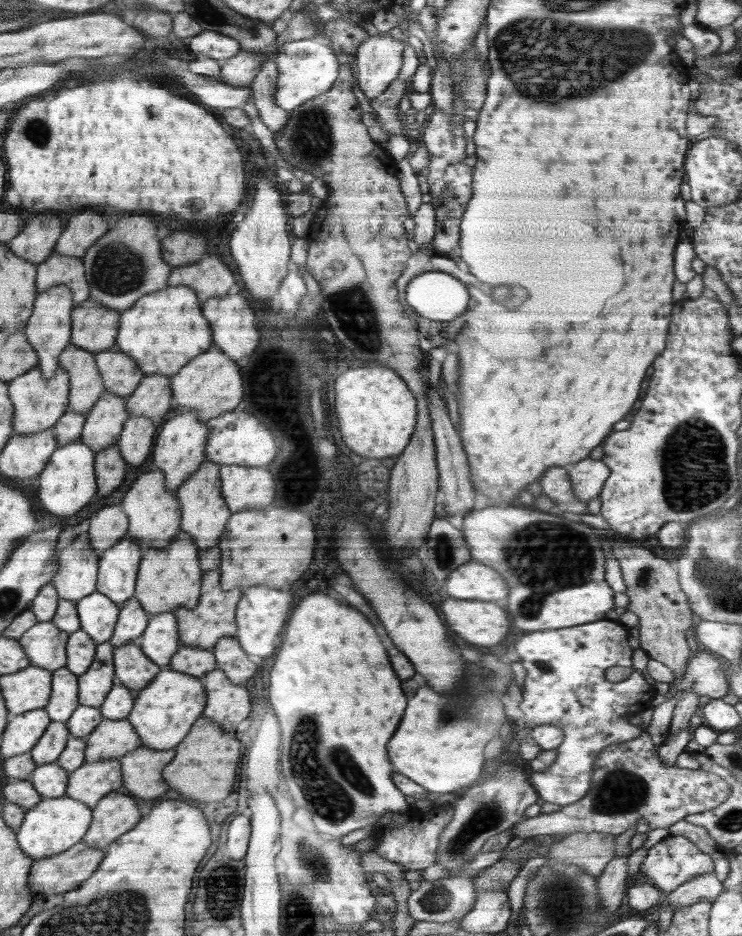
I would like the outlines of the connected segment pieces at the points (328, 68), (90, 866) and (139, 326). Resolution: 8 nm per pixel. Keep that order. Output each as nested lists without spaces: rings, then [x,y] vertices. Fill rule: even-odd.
[[[322,34],[304,40],[294,40],[294,42],[280,46],[276,52],[275,61],[278,78],[276,78],[274,101],[276,101],[276,105],[287,111],[312,100],[314,96],[328,92],[340,70],[338,56],[332,51],[332,41],[330,41],[330,37]]]
[[[82,840],[69,850],[34,862],[29,875],[34,876],[34,882],[29,886],[42,894],[64,894],[94,875],[105,856],[106,848],[90,847]]]
[[[167,286],[164,290],[148,293],[138,299],[134,306],[122,311],[116,345],[118,349],[136,359],[136,363],[140,365],[145,375],[158,373],[171,377],[194,357],[206,352],[213,344],[212,329],[208,319],[202,315],[201,307],[198,295],[188,286]]]

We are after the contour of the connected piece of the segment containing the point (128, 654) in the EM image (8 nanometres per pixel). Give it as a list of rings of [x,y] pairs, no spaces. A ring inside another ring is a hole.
[[[137,641],[116,648],[113,653],[115,682],[130,689],[134,694],[142,691],[158,675],[160,666],[146,657]]]

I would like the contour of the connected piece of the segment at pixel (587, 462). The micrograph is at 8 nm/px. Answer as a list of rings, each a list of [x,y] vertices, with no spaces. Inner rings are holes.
[[[590,457],[576,462],[568,468],[572,493],[588,504],[593,498],[600,496],[606,479],[610,476],[610,468],[601,460]]]

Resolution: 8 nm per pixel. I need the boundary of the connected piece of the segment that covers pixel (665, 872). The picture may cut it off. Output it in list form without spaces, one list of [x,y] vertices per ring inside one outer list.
[[[668,835],[658,844],[654,844],[648,849],[646,857],[640,864],[640,874],[638,879],[642,879],[664,893],[676,890],[680,884],[692,880],[698,874],[708,874],[714,870],[714,859],[704,854],[695,844],[684,835]]]

